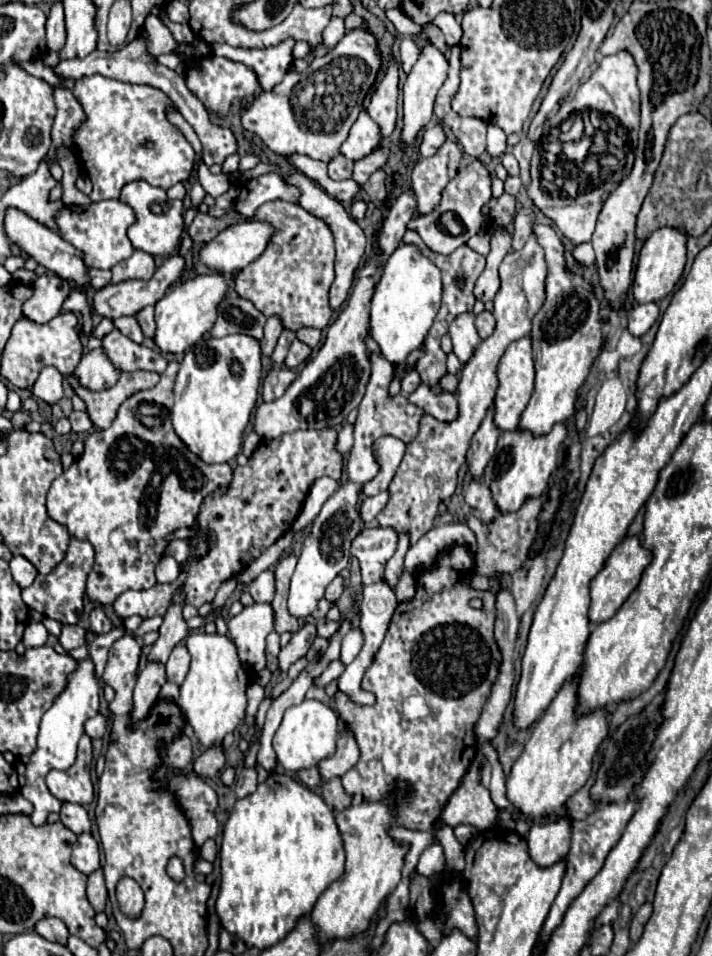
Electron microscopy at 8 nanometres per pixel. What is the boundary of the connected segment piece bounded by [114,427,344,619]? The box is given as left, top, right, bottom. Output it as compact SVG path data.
M332 427L320 431L292 431L278 439L264 439L258 449L252 453L248 465L236 467L234 481L228 489L218 489L214 495L206 497L202 509L198 513L198 527L196 531L212 531L216 537L216 545L212 551L190 565L186 573L182 569L180 577L170 585L154 585L146 591L126 591L122 593L116 603L114 611L120 619L140 615L156 617L164 615L172 595L182 589L186 593L186 603L200 607L214 599L218 587L240 573L244 565L258 559L276 539L280 539L286 531L290 531L294 519L298 517L302 503L308 495L308 489L320 477L342 477L344 455L336 449L338 433Z

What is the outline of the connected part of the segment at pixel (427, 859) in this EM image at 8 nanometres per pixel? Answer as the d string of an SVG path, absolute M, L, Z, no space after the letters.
M434 843L434 845L430 845L430 847L422 853L422 857L420 857L420 861L418 861L418 867L416 867L416 873L418 873L418 875L424 875L424 877L430 877L430 875L434 875L434 873L444 871L444 865L446 865L446 861L444 861L442 845Z

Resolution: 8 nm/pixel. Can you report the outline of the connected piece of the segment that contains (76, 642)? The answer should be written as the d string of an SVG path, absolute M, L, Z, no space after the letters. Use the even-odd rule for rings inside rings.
M64 625L62 627L62 635L58 639L60 639L60 645L66 651L72 651L72 649L76 649L76 647L86 643L84 635L86 635L86 631L82 627L78 627L78 625Z

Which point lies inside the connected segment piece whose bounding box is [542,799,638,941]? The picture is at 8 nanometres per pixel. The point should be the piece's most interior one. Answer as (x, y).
(592, 838)

